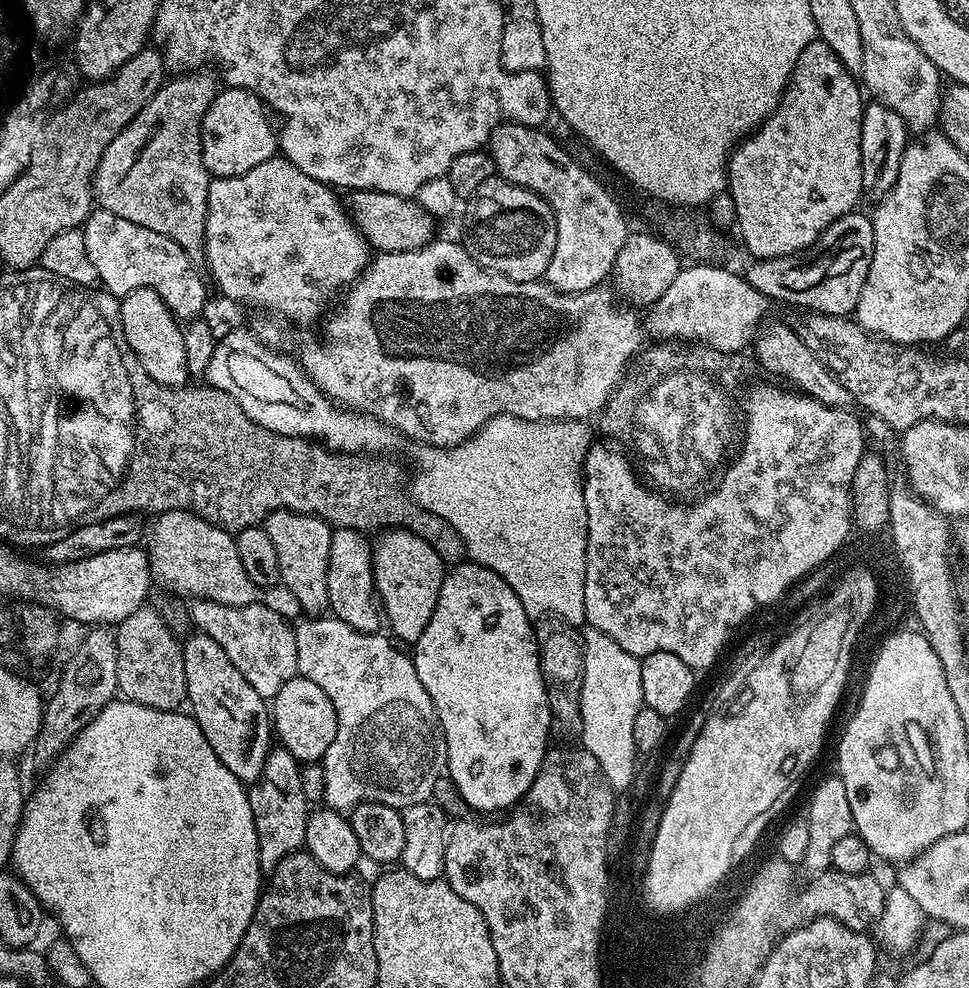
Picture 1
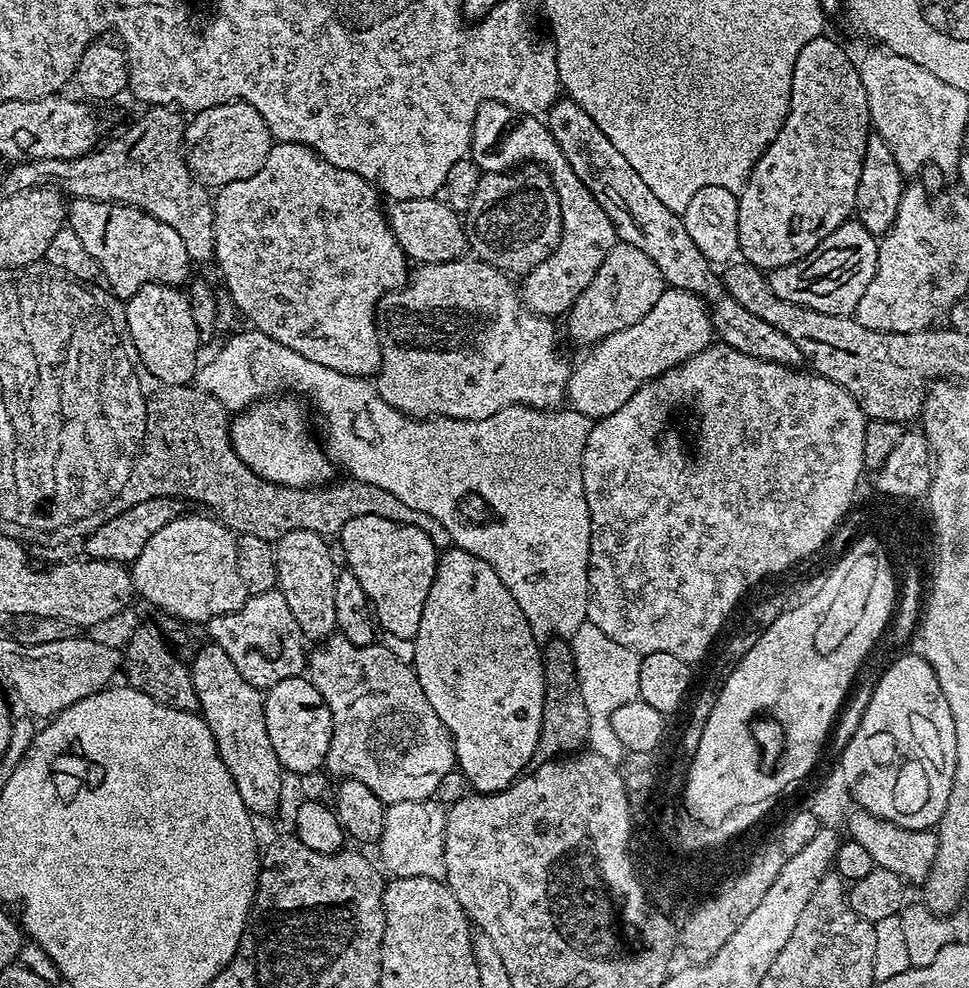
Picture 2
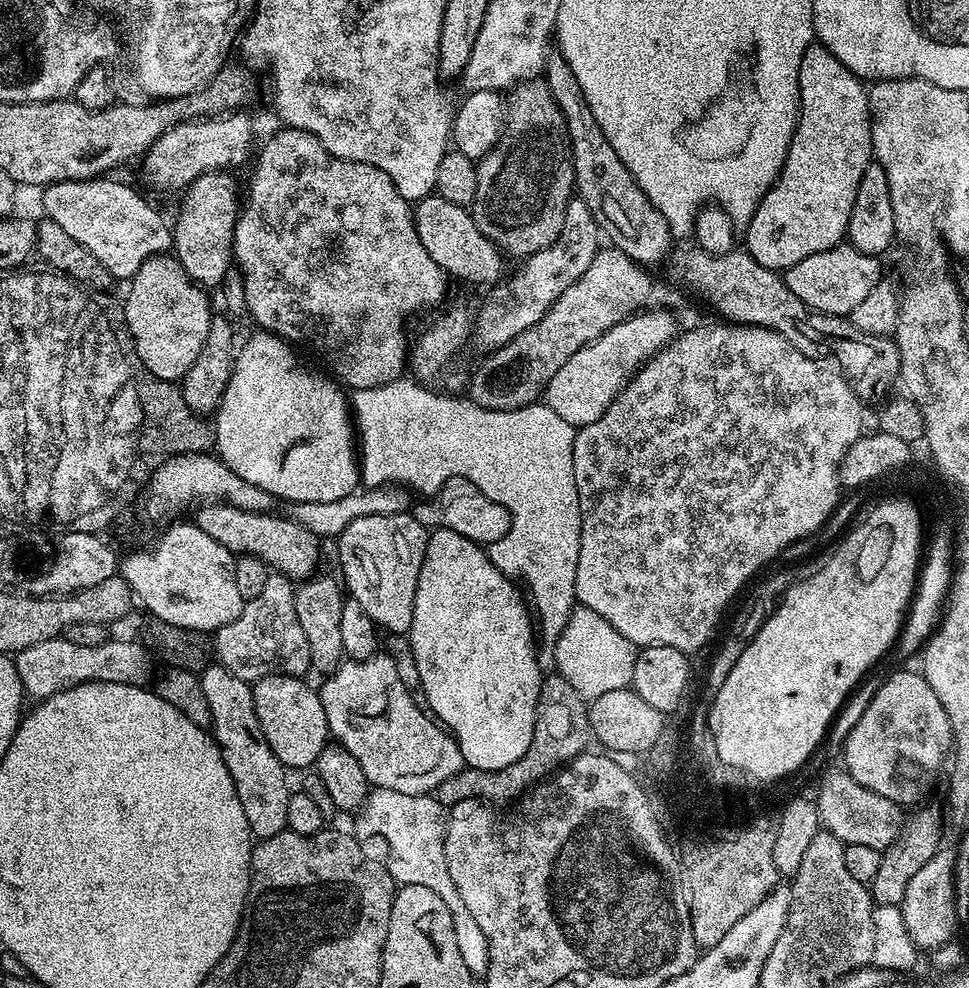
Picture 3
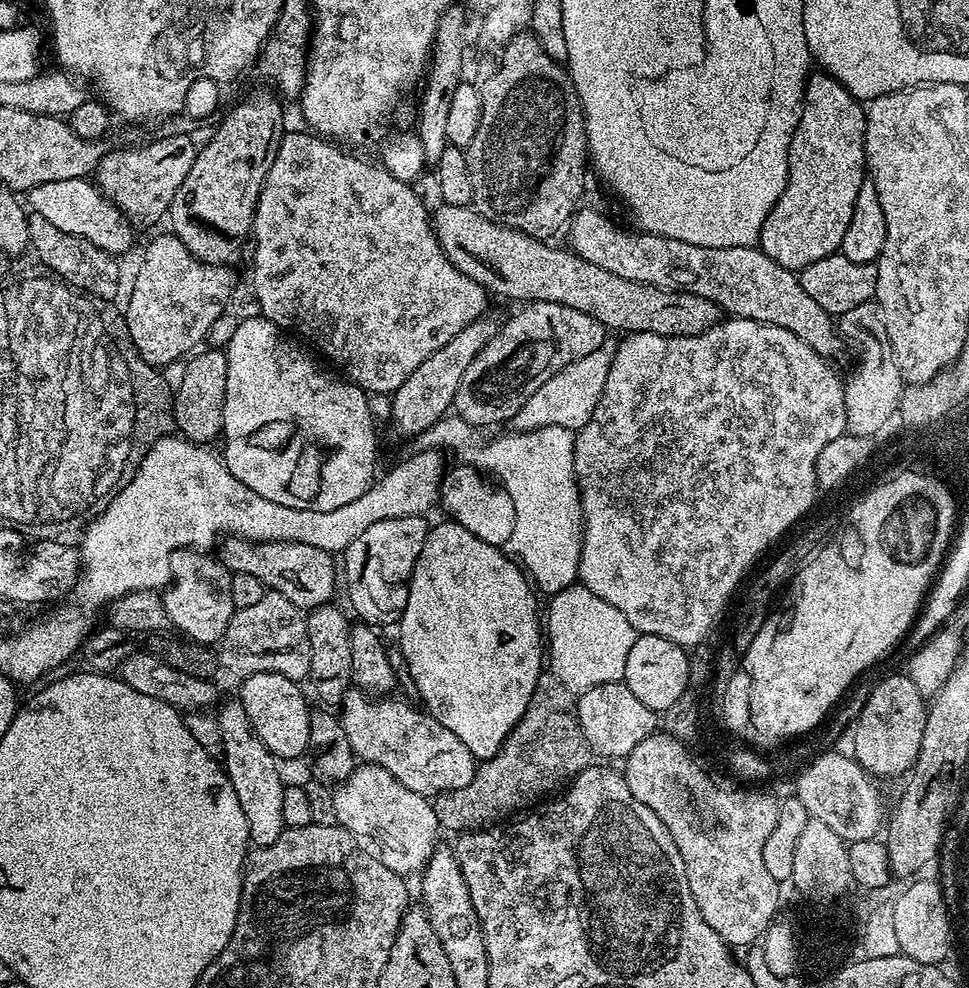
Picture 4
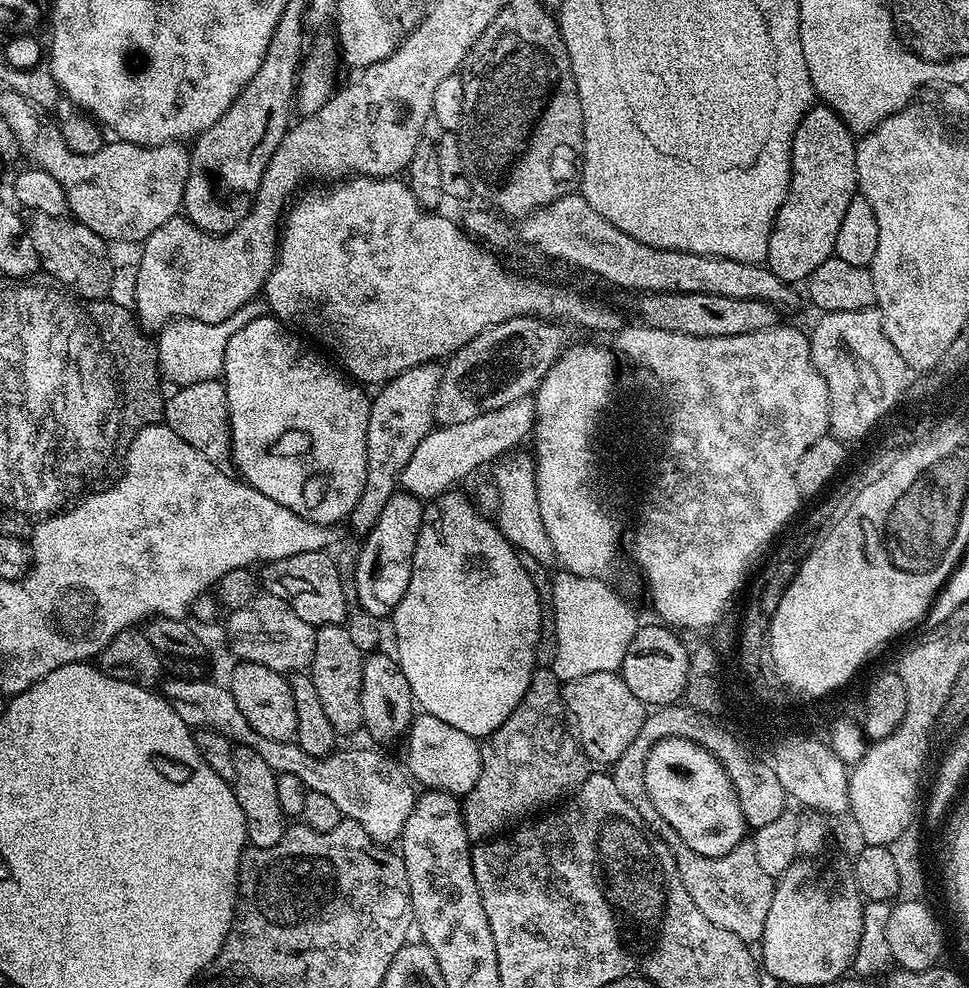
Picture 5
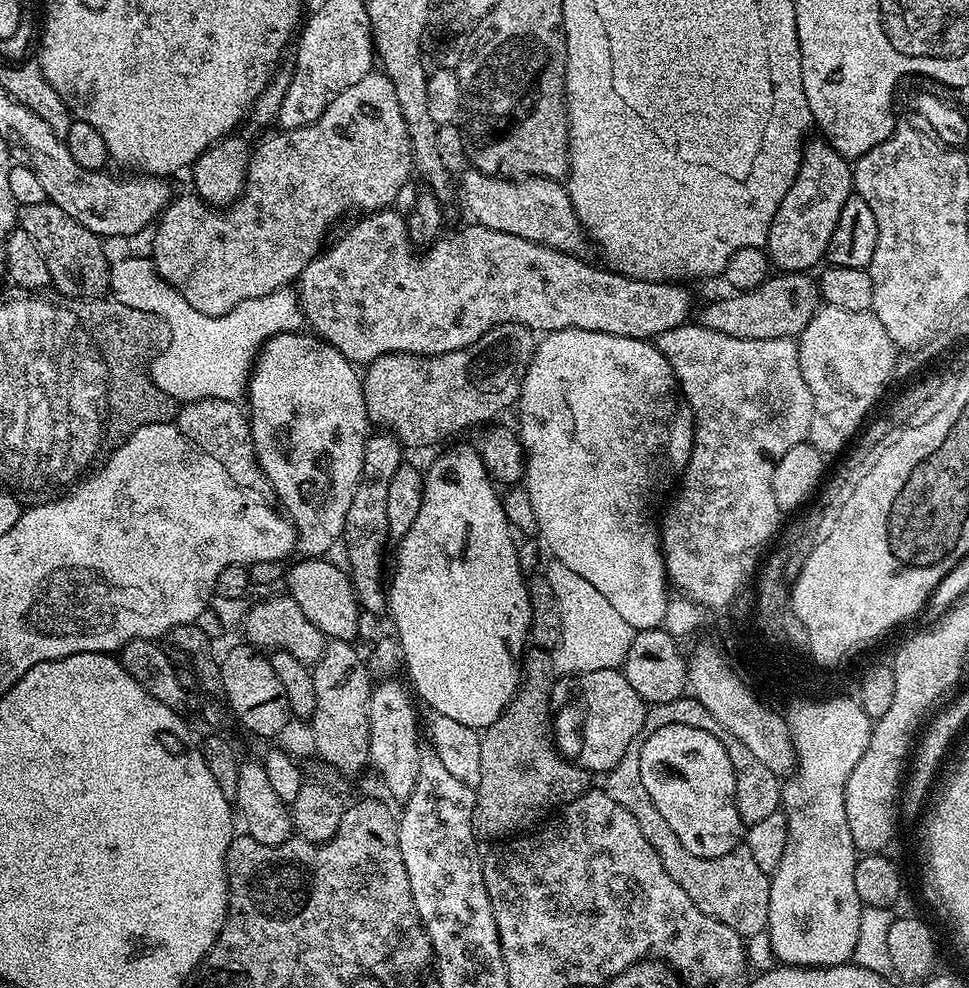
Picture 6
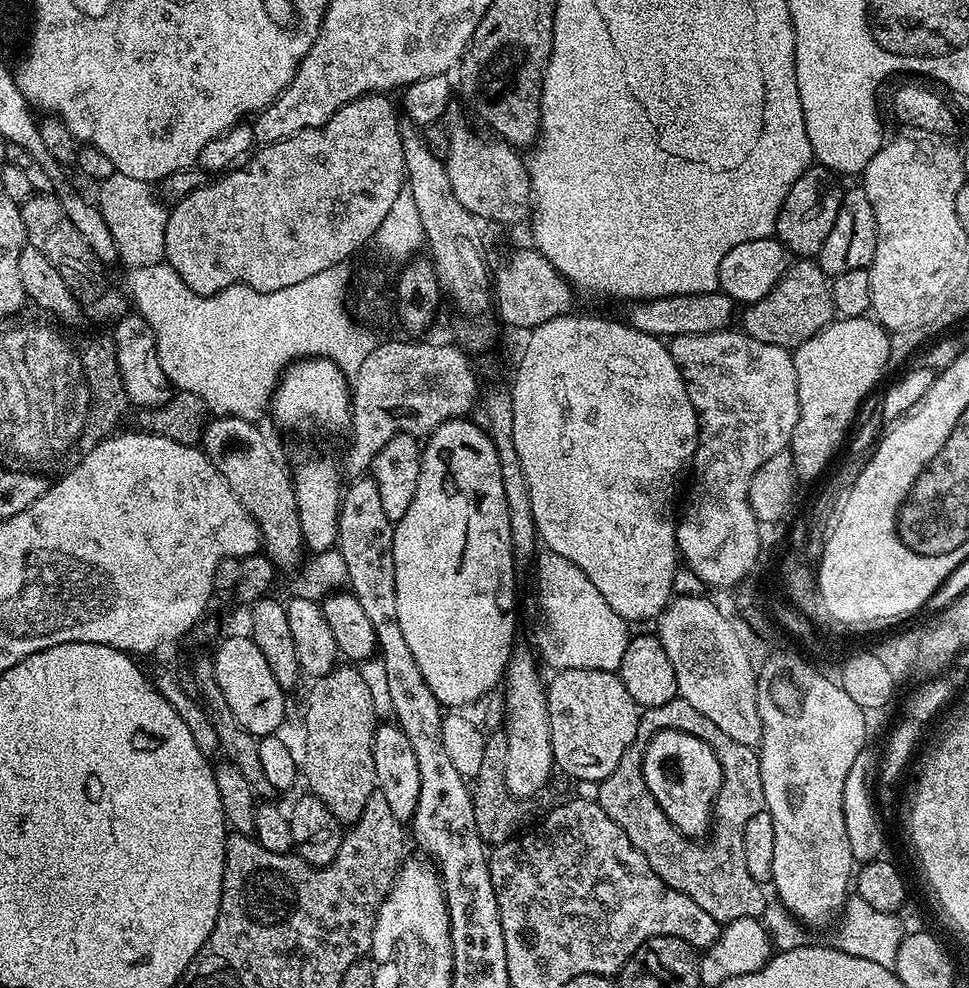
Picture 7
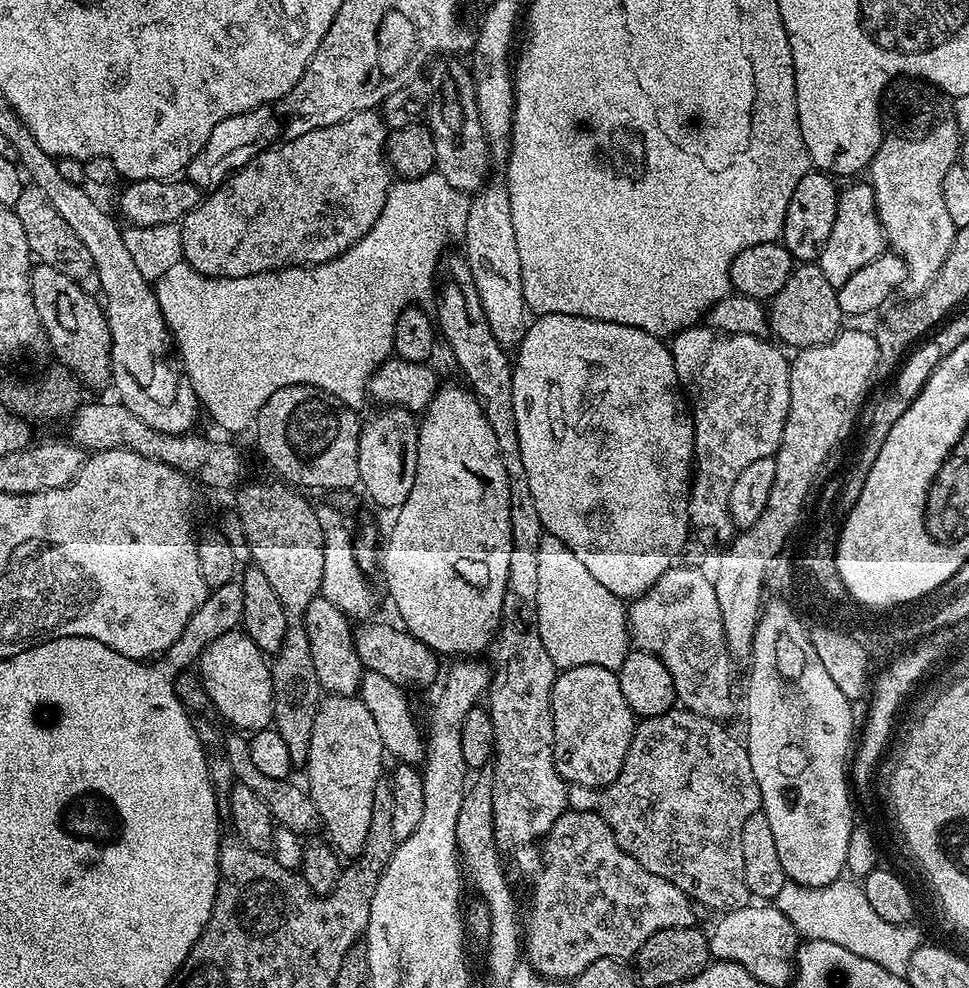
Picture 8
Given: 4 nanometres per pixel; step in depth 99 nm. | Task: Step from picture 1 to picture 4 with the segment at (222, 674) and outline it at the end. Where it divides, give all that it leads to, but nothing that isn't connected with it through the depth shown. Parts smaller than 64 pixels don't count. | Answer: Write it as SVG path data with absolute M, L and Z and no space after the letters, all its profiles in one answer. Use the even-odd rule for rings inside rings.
M232 698L222 704L219 705L220 712L218 711L216 716L218 726L222 730L222 767L228 773L230 786L234 786L234 794L238 794L242 814L246 814L249 841L255 847L265 848L270 846L270 842L278 842L285 829L282 794L286 780L280 777L281 765L277 757L273 756L271 750L262 742L262 738L258 738L254 726L250 726L250 718L239 699Z

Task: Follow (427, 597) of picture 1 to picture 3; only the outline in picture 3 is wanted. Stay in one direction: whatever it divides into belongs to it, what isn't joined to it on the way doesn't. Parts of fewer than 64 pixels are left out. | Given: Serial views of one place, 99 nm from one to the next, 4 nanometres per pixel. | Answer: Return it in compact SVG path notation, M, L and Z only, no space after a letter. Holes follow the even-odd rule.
M399 512L354 518L354 522L350 522L338 537L339 575L343 587L347 595L357 600L366 614L370 614L377 629L400 634L410 630L414 618L414 594L429 535L429 529L420 525L412 514Z

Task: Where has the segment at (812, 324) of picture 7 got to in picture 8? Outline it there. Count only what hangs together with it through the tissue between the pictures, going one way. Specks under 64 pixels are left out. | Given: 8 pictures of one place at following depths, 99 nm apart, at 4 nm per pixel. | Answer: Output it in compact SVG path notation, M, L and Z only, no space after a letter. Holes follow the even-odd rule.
M800 262L795 265L785 285L773 296L767 305L768 326L771 335L781 345L792 350L822 346L842 331L845 323L844 311L838 306L838 294L826 274L822 274L819 263Z

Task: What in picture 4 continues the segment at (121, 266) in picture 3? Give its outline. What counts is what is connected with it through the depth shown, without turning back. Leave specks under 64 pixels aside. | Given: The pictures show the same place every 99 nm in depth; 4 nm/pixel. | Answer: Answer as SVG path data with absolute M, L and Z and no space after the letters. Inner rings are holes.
M66 178L63 182L42 182L42 186L34 186L26 193L26 204L35 215L58 226L58 230L86 238L86 242L94 242L94 246L102 250L121 254L132 248L133 221L111 200L105 200L91 179Z

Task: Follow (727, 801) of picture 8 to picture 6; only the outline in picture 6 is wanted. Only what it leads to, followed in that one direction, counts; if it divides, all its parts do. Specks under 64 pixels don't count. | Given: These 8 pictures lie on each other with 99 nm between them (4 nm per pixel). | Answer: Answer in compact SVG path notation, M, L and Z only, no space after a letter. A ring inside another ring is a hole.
M685 694L679 696L674 702L662 702L661 704L651 705L644 719L640 736L648 737L652 732L658 730L659 727L670 723L692 724L694 727L700 727L702 730L709 731L715 738L721 740L722 746L729 752L730 760L736 771L737 810L740 811L740 816L745 825L762 822L762 818L781 811L781 777L775 776L770 770L770 766L766 766L766 762L761 762L753 752L746 750L746 746L742 746L742 742L738 742L738 738L734 738L734 734L730 734L730 730L726 730L722 726L722 722L718 722L718 718L714 718L714 714L710 714L710 710L706 710L706 706L702 706L702 702L698 702L691 695ZM641 741L630 742L626 754L622 754L620 761L603 777L603 791L618 802L618 806L630 810L634 814L634 822L646 834L646 842L658 850L658 858L662 858L662 866L666 866L666 874L690 894L690 898L710 918L730 926L739 936L751 938L765 931L768 926L768 907L770 906L770 886L772 885L769 873L758 870L758 862L750 858L750 850L746 846L739 846L722 857L700 858L695 857L683 848L677 834L670 830L670 825L663 821L662 815L654 802L650 800L646 787L642 784L642 773L639 769Z

